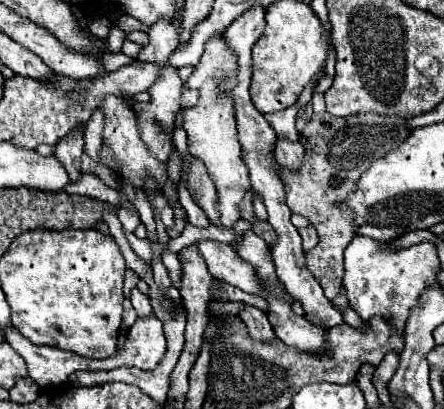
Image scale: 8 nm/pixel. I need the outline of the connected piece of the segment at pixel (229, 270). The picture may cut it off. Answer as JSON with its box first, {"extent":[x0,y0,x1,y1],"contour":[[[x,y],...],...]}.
{"extent":[196,241,264,295],"contour":[[[196,241],[196,249],[198,253],[202,253],[208,271],[214,279],[226,281],[252,295],[264,293],[254,269],[250,267],[250,263],[238,257],[232,245],[218,241]]]}

